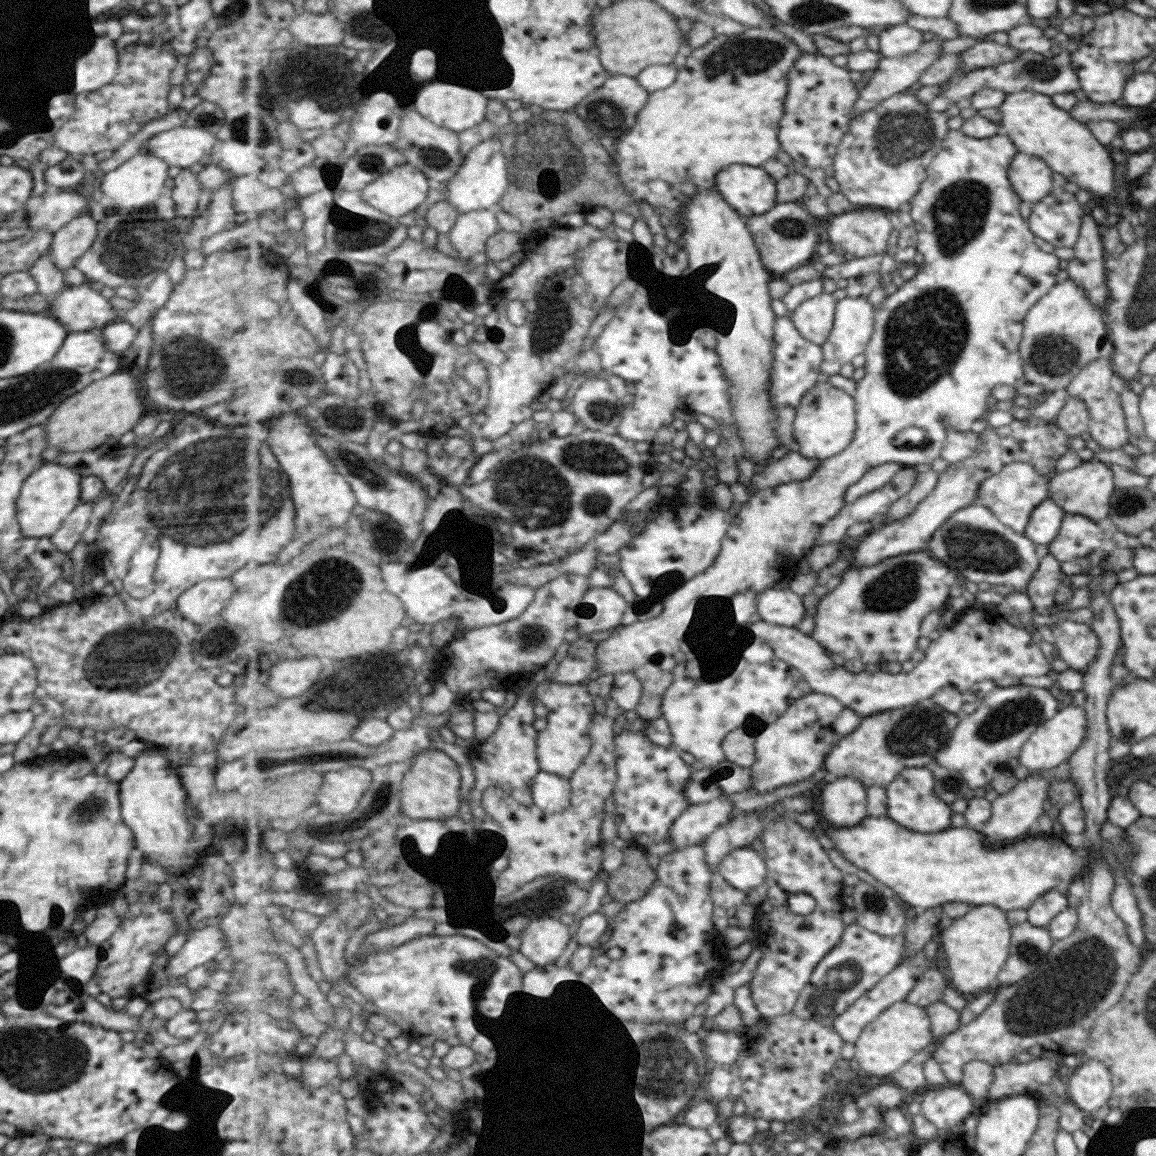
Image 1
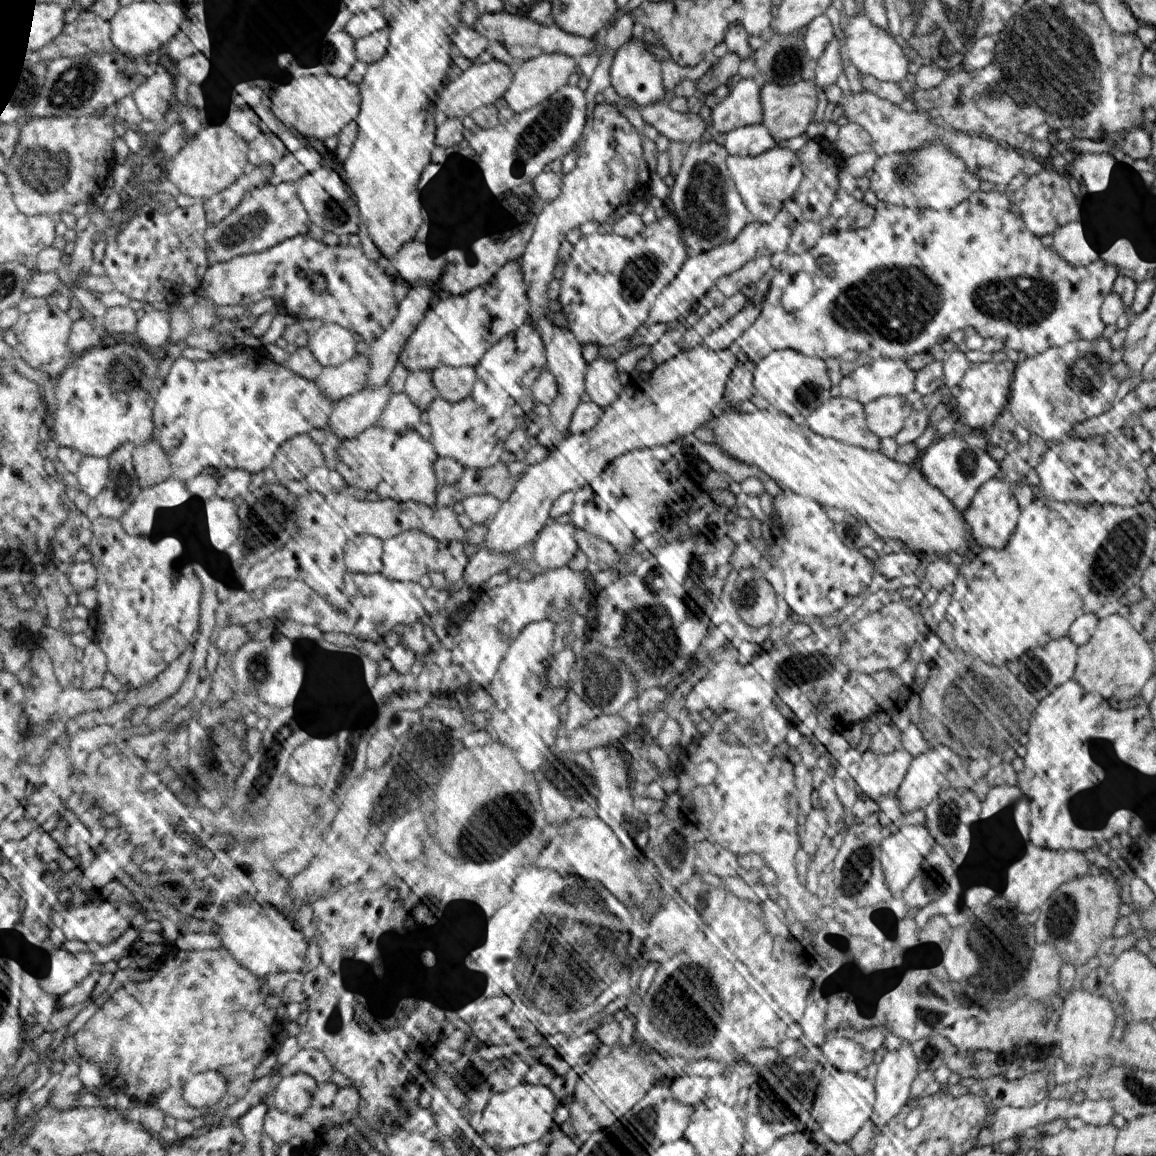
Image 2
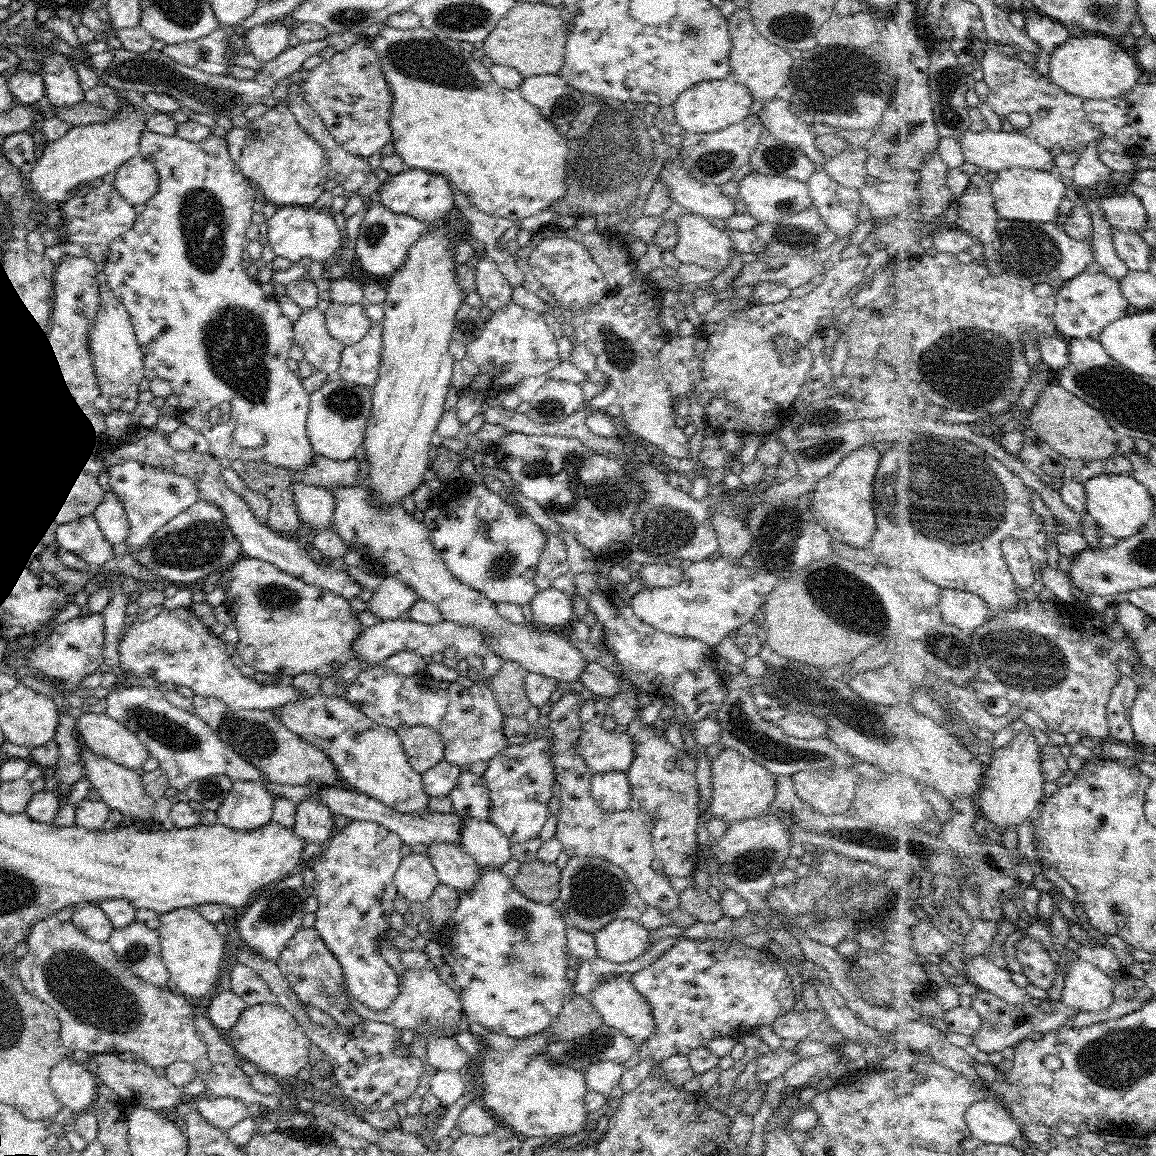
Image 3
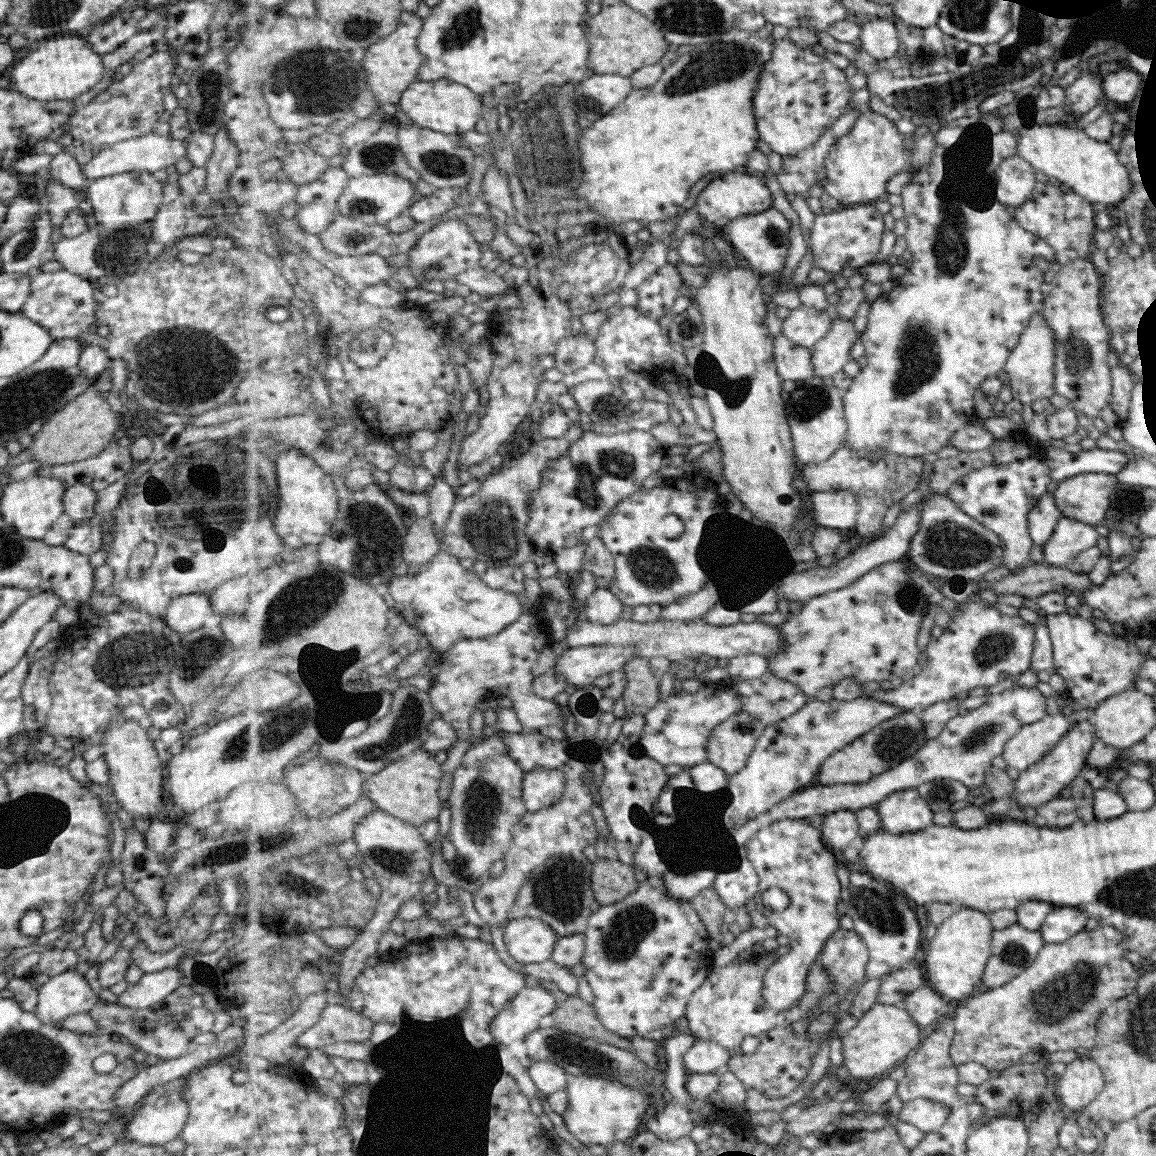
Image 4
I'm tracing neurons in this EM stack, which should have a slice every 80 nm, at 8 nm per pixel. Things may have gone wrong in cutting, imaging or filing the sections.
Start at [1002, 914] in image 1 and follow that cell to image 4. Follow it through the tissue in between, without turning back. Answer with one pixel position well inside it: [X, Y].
[955, 958]

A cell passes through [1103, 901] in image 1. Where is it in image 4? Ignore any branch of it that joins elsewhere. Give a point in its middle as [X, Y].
[1053, 1006]

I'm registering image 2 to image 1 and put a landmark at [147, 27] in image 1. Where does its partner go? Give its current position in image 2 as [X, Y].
[1005, 1131]

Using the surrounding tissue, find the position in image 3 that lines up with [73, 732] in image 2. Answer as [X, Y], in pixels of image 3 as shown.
[852, 1029]

